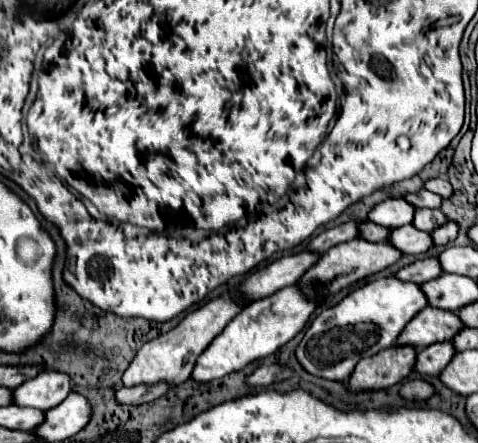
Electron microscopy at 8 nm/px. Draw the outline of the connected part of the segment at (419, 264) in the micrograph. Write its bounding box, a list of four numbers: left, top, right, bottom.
[396,258,442,284]

